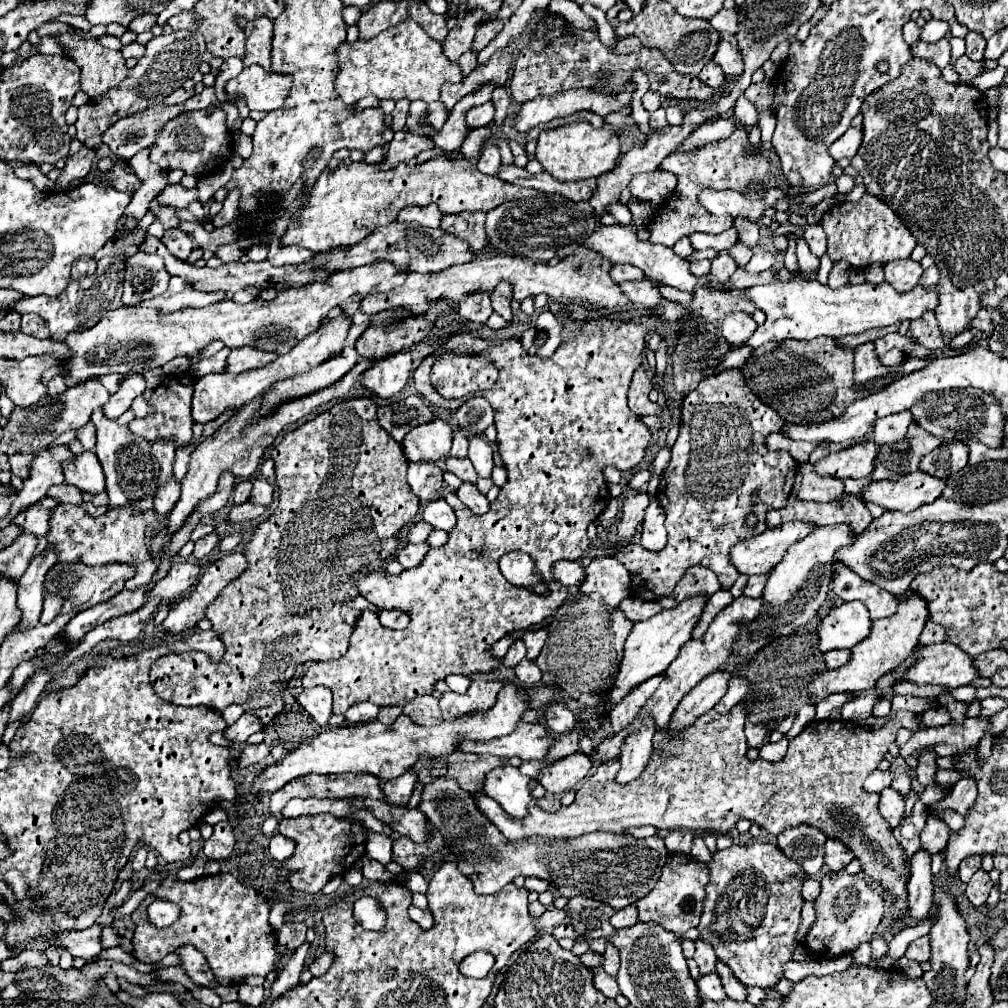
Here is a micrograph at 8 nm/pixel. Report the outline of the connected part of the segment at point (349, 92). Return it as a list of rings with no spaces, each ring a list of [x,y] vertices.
[[[413,20],[399,22],[371,40],[343,42],[337,46],[335,54],[339,62],[335,90],[345,104],[355,104],[365,96],[377,96],[379,100],[409,98],[429,104],[441,98],[441,86],[445,82],[457,84],[463,80],[459,64],[451,64],[443,56],[441,42],[427,36]]]

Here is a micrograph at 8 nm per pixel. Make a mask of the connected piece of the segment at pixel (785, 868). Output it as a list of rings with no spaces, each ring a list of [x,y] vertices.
[[[751,844],[751,846],[731,846],[727,850],[715,852],[709,866],[709,884],[707,896],[703,902],[703,914],[699,922],[699,940],[711,944],[717,952],[717,958],[727,964],[735,978],[745,986],[759,986],[773,990],[783,978],[783,964],[787,964],[799,946],[795,940],[801,924],[801,886],[809,878],[799,864],[787,860],[775,844]]]

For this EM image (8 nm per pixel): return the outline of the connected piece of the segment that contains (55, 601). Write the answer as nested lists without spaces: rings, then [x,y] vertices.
[[[45,592],[45,602],[43,602],[43,612],[41,612],[41,622],[43,622],[43,624],[51,622],[51,620],[59,614],[61,604],[63,604],[63,600],[59,600],[59,596],[53,596],[53,594],[47,594],[47,592]]]

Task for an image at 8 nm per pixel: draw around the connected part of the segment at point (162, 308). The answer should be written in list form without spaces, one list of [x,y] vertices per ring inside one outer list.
[[[171,276],[169,288],[161,296],[155,296],[153,300],[145,300],[131,308],[155,308],[163,314],[169,314],[169,312],[175,312],[175,310],[181,310],[187,306],[205,306],[211,302],[215,302],[215,300],[211,300],[211,294],[195,290],[185,280]]]

